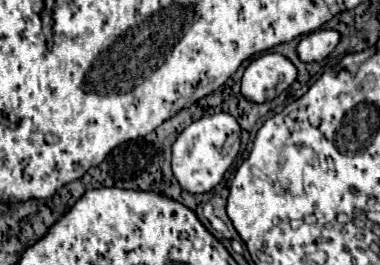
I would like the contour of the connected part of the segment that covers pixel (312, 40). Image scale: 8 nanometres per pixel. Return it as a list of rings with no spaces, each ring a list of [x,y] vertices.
[[[318,29],[318,31],[312,31],[300,39],[296,53],[304,63],[322,61],[334,51],[334,47],[338,45],[338,39],[340,39],[340,35],[336,31]]]

